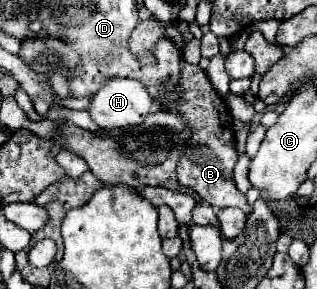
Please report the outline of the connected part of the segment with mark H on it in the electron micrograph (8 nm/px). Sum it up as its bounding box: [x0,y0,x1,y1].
[90,78,154,128]

